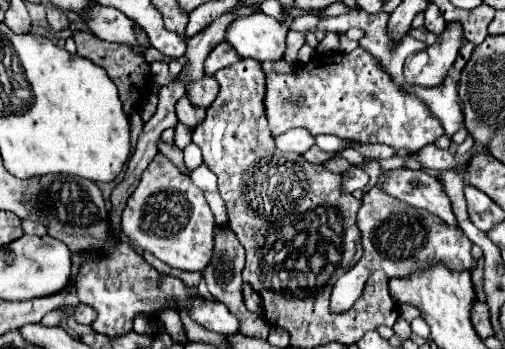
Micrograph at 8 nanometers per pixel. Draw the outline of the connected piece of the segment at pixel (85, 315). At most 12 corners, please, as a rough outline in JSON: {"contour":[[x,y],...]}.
{"contour":[[88,305],[74,309],[78,323],[90,325],[96,319],[96,311]]}

